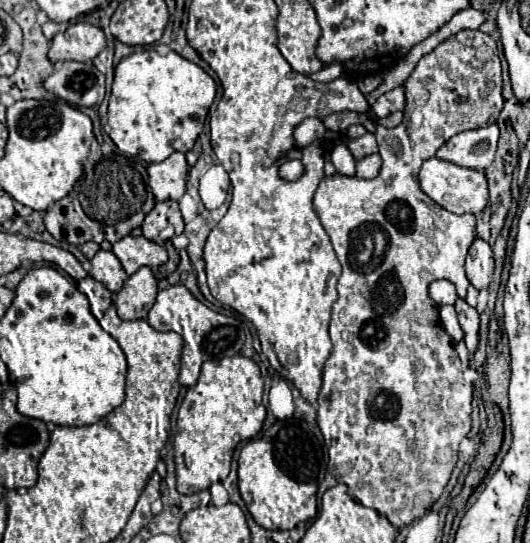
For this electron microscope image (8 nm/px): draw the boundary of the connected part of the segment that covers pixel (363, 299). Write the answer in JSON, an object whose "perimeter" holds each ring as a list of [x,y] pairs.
{"perimeter":[[[460,31],[452,35],[450,39],[442,41],[432,53],[424,55],[408,81],[406,87],[406,107],[404,107],[404,121],[398,127],[376,127],[380,157],[382,157],[382,169],[374,179],[358,179],[348,177],[342,173],[334,173],[332,177],[324,177],[316,189],[314,195],[314,209],[330,235],[330,241],[334,245],[334,251],[338,255],[338,261],[342,265],[342,275],[338,279],[338,301],[332,307],[332,321],[330,321],[330,337],[332,337],[332,353],[324,363],[322,371],[322,389],[318,393],[318,409],[316,409],[316,421],[324,435],[324,441],[328,445],[329,471],[336,477],[336,481],[344,481],[350,489],[350,495],[358,499],[362,505],[376,509],[380,515],[384,515],[394,527],[406,527],[418,517],[422,517],[442,495],[450,473],[458,459],[458,447],[460,441],[470,433],[470,413],[472,413],[472,385],[468,385],[462,377],[462,365],[458,359],[458,353],[454,349],[454,341],[448,337],[448,333],[442,329],[438,319],[438,305],[428,297],[428,285],[434,279],[448,279],[448,277],[462,277],[464,275],[464,259],[466,253],[476,237],[476,217],[474,215],[454,215],[446,209],[442,209],[436,201],[432,201],[418,183],[418,171],[422,163],[436,155],[436,151],[456,133],[478,129],[492,125],[500,111],[502,111],[502,79],[500,79],[500,57],[496,49],[496,41],[482,33],[482,31]]]}

